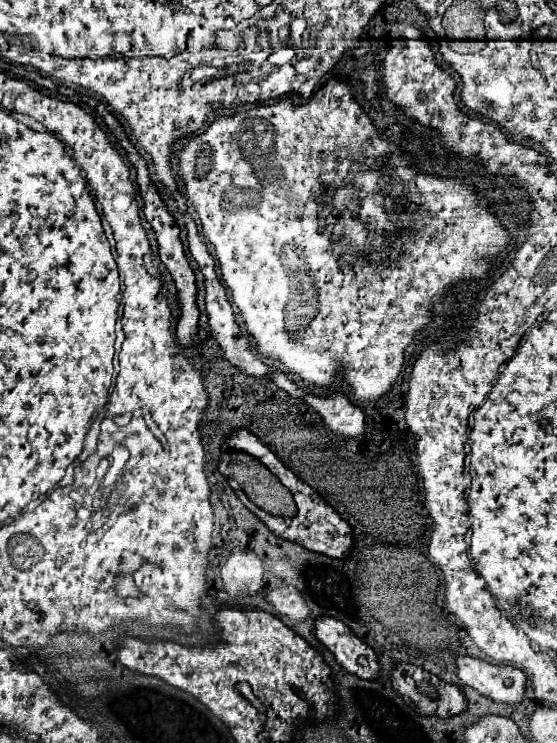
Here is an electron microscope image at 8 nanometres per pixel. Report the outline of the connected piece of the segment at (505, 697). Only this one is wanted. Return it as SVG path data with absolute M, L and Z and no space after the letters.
M458 655L456 663L462 683L476 689L480 695L506 705L524 701L528 677L520 669L488 665L486 661L468 655Z

